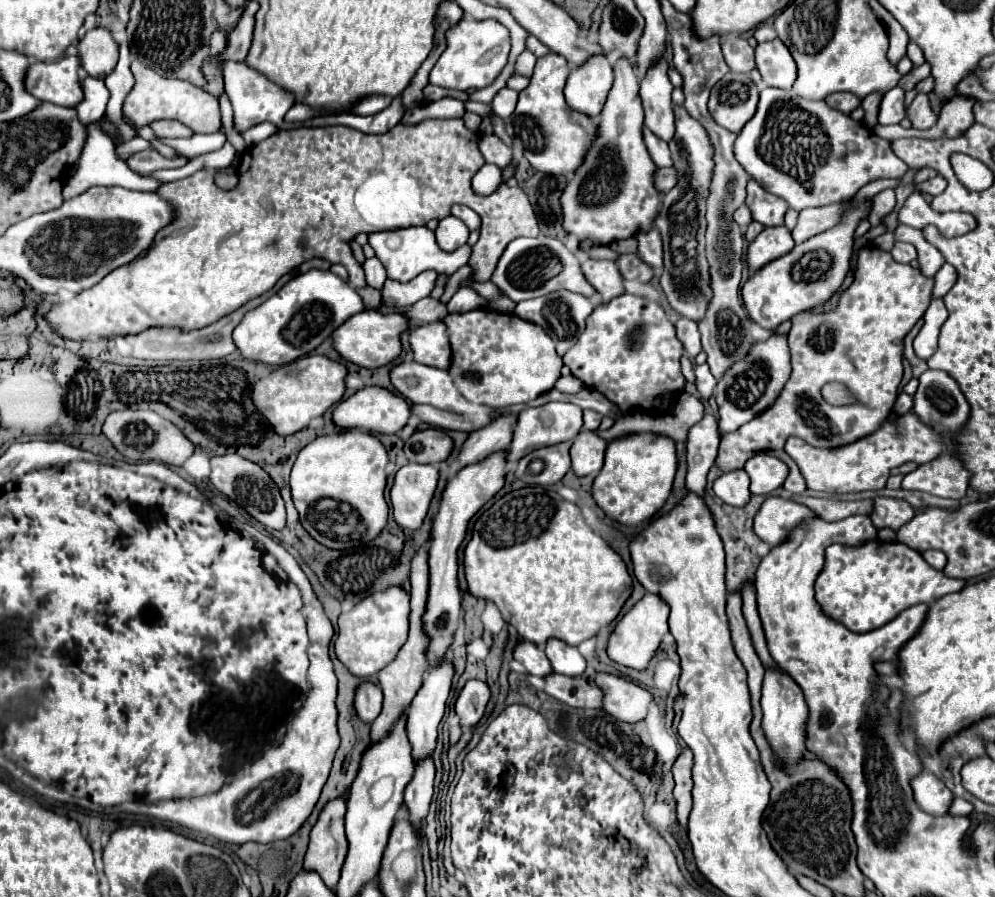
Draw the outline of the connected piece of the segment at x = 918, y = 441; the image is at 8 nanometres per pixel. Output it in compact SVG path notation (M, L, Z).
M913 412L895 416L891 414L889 420L877 430L875 434L861 438L853 442L851 446L839 448L839 450L825 450L825 448L813 448L807 446L799 438L789 438L785 444L785 452L795 460L799 466L807 488L819 490L819 492L831 492L831 494L849 494L849 492L863 492L867 490L881 490L886 486L889 472L893 466L899 466L907 460L913 460L917 464L925 464L937 454L945 450L957 450L957 444L947 444L935 430L919 430L919 420L913 416Z

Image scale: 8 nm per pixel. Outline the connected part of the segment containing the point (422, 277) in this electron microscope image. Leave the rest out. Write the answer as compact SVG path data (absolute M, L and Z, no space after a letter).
M425 270L415 280L409 280L405 284L395 280L385 280L385 286L381 290L383 304L389 308L401 308L419 302L421 298L431 294L437 276L438 274L433 270Z

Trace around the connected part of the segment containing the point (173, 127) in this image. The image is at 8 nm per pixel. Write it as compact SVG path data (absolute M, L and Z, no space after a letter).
M173 120L153 122L151 128L155 130L155 136L173 136L175 132L191 132L191 130L187 130L181 122L173 122Z

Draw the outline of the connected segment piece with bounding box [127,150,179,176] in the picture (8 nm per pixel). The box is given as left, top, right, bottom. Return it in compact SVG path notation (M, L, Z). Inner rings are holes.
M143 150L135 156L131 156L127 160L127 166L131 166L131 170L139 172L141 176L145 176L151 170L161 170L161 168L179 168L177 160L169 160L165 156L161 156L157 150Z

